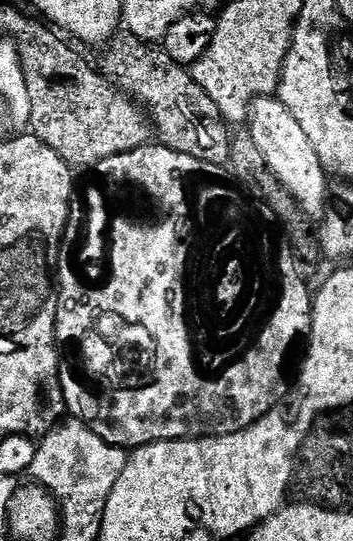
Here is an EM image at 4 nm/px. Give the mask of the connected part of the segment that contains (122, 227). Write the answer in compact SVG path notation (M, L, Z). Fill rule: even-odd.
M148 145L138 147L132 151L126 151L120 155L109 157L101 161L90 172L87 180L82 181L74 188L73 193L87 193L89 197L73 197L71 200L71 215L67 219L67 227L77 227L79 237L85 235L85 247L79 249L81 255L77 255L77 261L73 259L73 253L69 253L69 247L65 240L60 238L57 244L57 294L59 296L59 308L57 309L57 321L55 322L55 346L59 348L59 380L63 386L63 396L67 402L67 410L74 418L85 423L89 430L97 433L101 441L109 445L119 447L119 439L123 439L124 449L144 447L150 443L167 443L171 439L192 438L193 431L169 431L167 425L171 419L163 417L169 407L185 407L185 398L192 397L191 414L199 418L207 413L208 417L194 422L194 430L203 437L231 434L244 431L246 427L252 427L258 419L265 417L274 409L272 399L278 394L279 389L279 365L285 361L289 365L302 365L307 359L307 346L297 341L310 336L311 312L313 310L313 295L305 281L287 281L285 285L285 297L281 299L281 305L277 307L277 313L259 313L261 307L267 307L267 299L275 295L271 291L271 267L275 263L267 263L271 255L279 259L279 255L287 255L287 259L295 259L295 254L289 249L287 240L284 239L282 230L276 226L276 217L273 209L263 206L262 203L251 198L248 192L243 190L242 182L227 183L227 175L223 171L215 171L215 165L205 161L197 161L197 157L189 157L189 153L177 153L173 149L162 145ZM81 215L95 215L89 217L89 221L81 221Z

